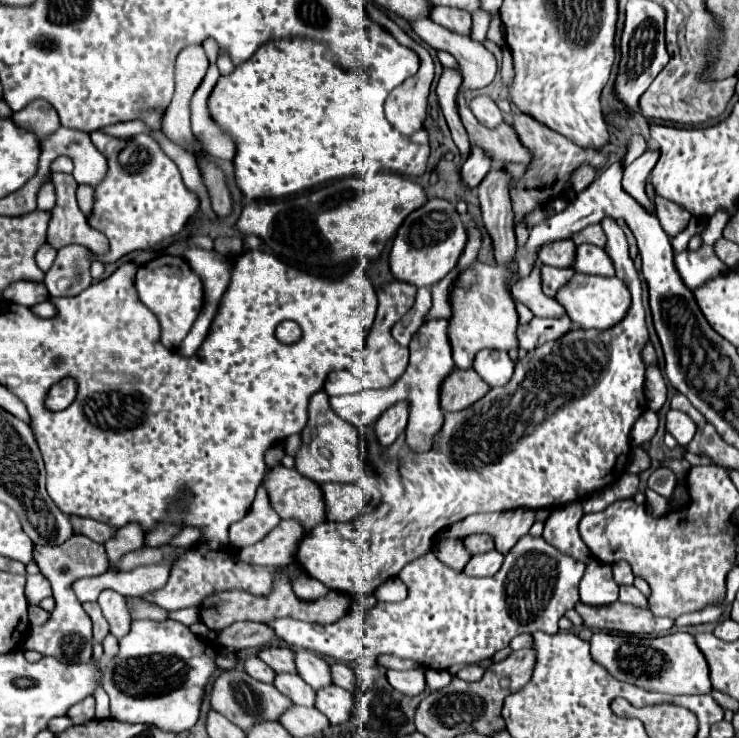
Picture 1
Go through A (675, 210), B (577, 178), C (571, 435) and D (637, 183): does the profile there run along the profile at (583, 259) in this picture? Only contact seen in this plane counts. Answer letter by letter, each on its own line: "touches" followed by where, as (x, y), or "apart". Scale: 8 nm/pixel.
A: apart
B: apart
C: touches (610, 260)
D: apart

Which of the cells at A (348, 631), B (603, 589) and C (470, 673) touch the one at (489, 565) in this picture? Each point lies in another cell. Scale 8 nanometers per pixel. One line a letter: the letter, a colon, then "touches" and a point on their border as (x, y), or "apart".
A: touches (487, 575)
B: apart
C: apart

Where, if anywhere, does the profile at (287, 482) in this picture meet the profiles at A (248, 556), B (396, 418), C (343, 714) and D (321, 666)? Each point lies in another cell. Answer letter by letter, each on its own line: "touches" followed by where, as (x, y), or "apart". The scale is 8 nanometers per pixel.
A: touches (295, 520)
B: apart
C: apart
D: apart

